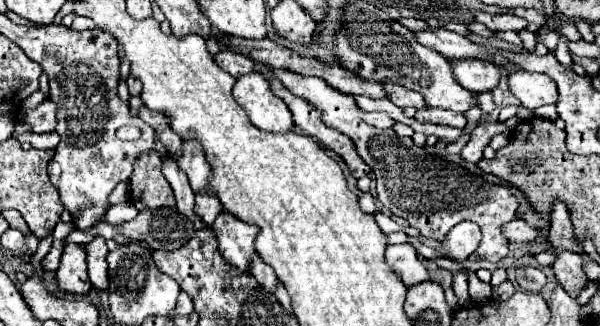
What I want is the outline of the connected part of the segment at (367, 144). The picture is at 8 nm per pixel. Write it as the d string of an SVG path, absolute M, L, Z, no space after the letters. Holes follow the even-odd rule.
M260 65L260 67L266 67L274 77L278 77L278 81L286 85L286 89L290 89L294 95L298 95L314 109L318 109L322 113L324 125L348 135L354 141L358 155L376 175L378 201L392 215L402 217L404 221L408 221L410 227L418 229L422 235L432 237L436 241L442 241L448 229L454 227L458 221L464 219L474 221L476 225L480 225L484 235L484 241L480 241L480 247L476 249L480 259L498 263L508 255L508 241L502 237L500 225L514 219L514 213L518 209L518 199L512 195L510 187L486 183L482 179L484 173L480 173L472 163L466 163L464 167L448 163L432 155L428 149L416 147L412 139L396 135L392 129L378 129L374 125L364 123L360 119L364 111L356 105L352 95L336 91L320 77L306 77L270 65ZM434 171L454 171L454 173L434 173Z

